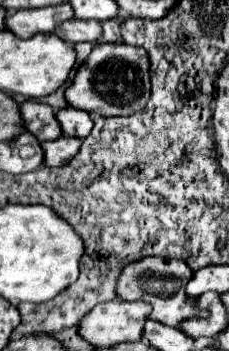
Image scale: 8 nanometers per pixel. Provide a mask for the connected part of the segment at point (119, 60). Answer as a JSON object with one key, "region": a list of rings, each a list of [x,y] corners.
{"region":[[[98,43],[78,69],[74,83],[66,89],[66,101],[72,107],[100,113],[102,117],[132,115],[146,107],[150,99],[150,59],[142,47],[126,43]]]}

